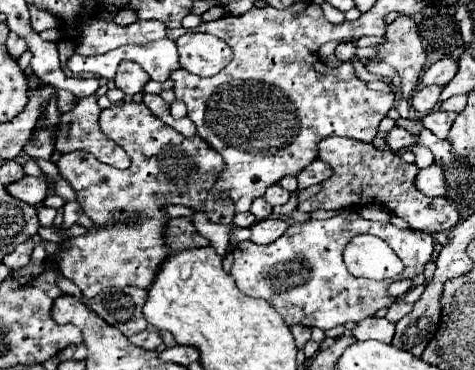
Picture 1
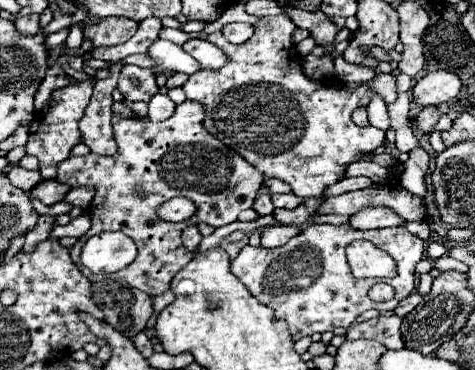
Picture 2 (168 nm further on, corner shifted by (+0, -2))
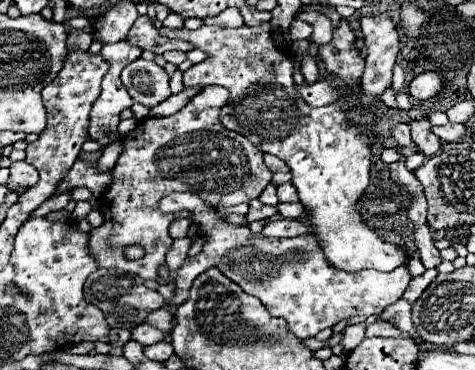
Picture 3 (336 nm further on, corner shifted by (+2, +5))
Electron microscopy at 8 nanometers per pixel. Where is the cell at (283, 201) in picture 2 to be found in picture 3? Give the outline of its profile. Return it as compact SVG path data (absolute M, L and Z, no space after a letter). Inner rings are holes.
M283 183L283 185L279 185L279 187L277 187L277 197L279 197L279 201L283 201L283 203L297 203L297 201L299 201L293 183Z

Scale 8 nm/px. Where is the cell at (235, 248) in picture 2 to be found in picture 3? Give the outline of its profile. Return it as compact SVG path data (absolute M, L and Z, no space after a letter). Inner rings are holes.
M257 199L253 203L249 203L249 213L247 213L247 221L259 221L259 219L275 219L277 217L277 207L267 207L263 203L259 203Z

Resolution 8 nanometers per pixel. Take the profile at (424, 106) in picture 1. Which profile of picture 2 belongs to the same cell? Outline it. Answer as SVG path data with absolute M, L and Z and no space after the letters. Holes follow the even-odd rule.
M423 106L421 112L419 112L419 116L417 116L419 130L425 132L425 134L429 134L429 132L433 130L433 124L439 120L439 116L441 116L441 114L439 114L437 106Z

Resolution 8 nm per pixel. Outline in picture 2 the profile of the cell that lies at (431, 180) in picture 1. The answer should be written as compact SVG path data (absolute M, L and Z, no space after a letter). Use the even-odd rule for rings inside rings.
M417 148L409 152L409 158L405 162L405 170L401 174L401 186L415 196L425 196L427 194L427 172L429 172L429 156L423 148Z

